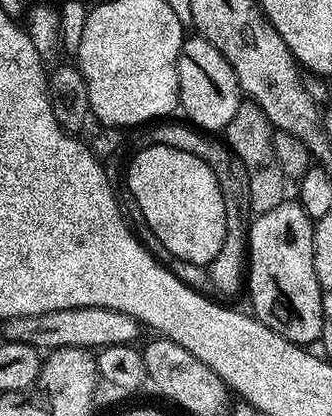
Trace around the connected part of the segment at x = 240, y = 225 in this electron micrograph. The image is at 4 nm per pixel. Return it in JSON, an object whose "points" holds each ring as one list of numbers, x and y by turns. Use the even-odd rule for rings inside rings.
{"points":[[161,122,150,127,148,139,154,144,171,146,175,150,187,150,187,154,195,154,195,158,203,158,203,162,207,162,207,166,211,166,211,170,221,187,221,193,225,195,227,238,223,242,223,250,219,250,217,257,207,265,207,272,209,272,209,280,213,283,215,291,222,292,225,296,233,296,240,288,242,291,247,280,247,245,251,223,247,166,243,166,243,162,239,162,239,158,230,150,229,145,220,139,214,138,185,122,182,124,169,123,173,122]]}

